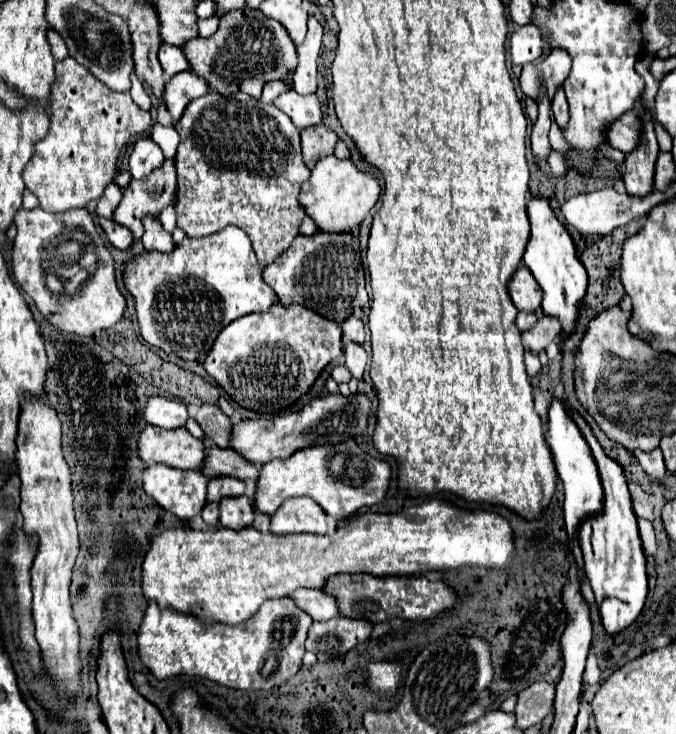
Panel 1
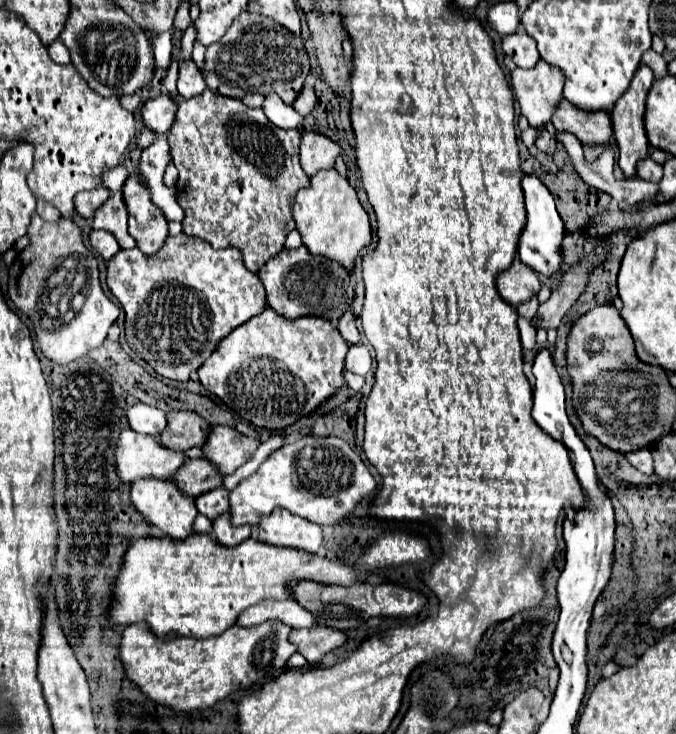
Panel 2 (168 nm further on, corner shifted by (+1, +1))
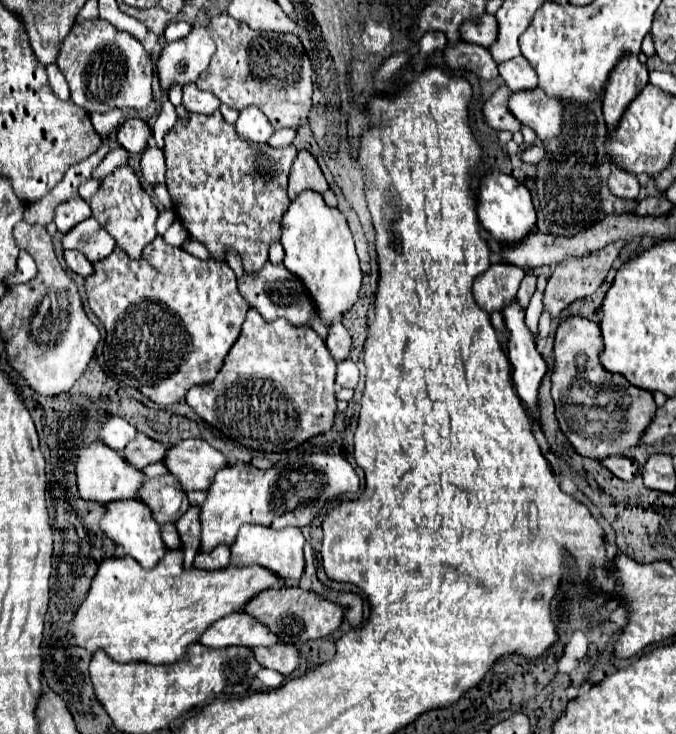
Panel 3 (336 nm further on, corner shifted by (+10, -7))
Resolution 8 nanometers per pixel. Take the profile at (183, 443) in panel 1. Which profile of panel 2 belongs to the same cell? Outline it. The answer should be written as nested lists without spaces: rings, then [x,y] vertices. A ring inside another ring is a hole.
[[[131,428],[121,432],[115,456],[117,472],[123,482],[135,482],[147,476],[171,478],[187,460],[185,452],[163,446],[159,436],[143,436]]]

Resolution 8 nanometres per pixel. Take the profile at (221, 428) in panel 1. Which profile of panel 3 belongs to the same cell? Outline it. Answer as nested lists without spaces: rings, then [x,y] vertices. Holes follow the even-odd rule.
[[[136,434],[136,438],[134,438],[134,440],[124,448],[124,452],[122,452],[124,460],[126,460],[130,466],[138,468],[138,470],[142,470],[142,468],[148,466],[148,464],[160,462],[164,454],[166,454],[166,448],[164,448],[160,442],[148,438],[146,434]]]

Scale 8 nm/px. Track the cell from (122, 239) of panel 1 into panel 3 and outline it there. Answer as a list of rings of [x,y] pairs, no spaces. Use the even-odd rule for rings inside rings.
[[[74,250],[64,252],[64,260],[66,260],[68,268],[72,272],[76,272],[78,276],[88,278],[92,274],[92,264],[86,260],[86,256],[82,256],[82,252],[74,252]]]

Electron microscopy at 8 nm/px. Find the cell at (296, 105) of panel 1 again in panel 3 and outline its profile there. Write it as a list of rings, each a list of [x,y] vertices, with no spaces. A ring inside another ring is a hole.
[[[244,108],[234,126],[242,140],[254,144],[268,142],[268,138],[274,134],[274,128],[270,128],[270,122],[266,122],[266,116],[262,116],[258,108]]]

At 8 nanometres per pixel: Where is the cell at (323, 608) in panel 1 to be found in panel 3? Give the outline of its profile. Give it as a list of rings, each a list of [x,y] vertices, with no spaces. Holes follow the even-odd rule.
[[[244,612],[228,614],[206,628],[206,632],[198,638],[198,642],[206,648],[228,648],[228,646],[270,646],[278,644],[278,636],[274,636],[268,628],[262,628],[258,620]]]

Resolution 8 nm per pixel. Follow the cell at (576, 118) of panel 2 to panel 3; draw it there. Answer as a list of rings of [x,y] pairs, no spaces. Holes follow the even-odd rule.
[[[540,88],[512,92],[508,98],[508,110],[520,124],[532,128],[540,140],[550,140],[560,132],[562,102]]]

